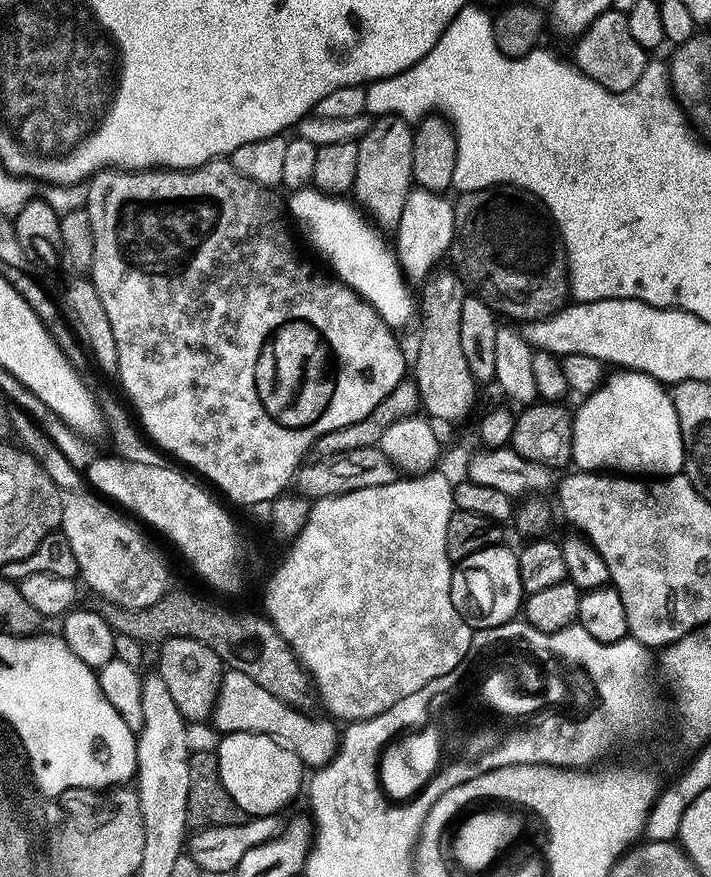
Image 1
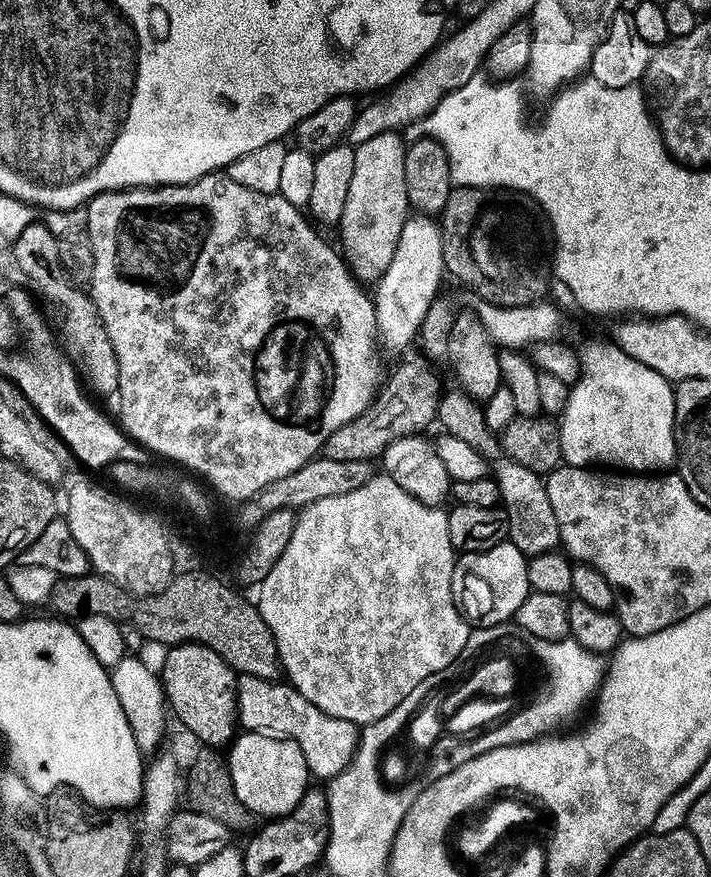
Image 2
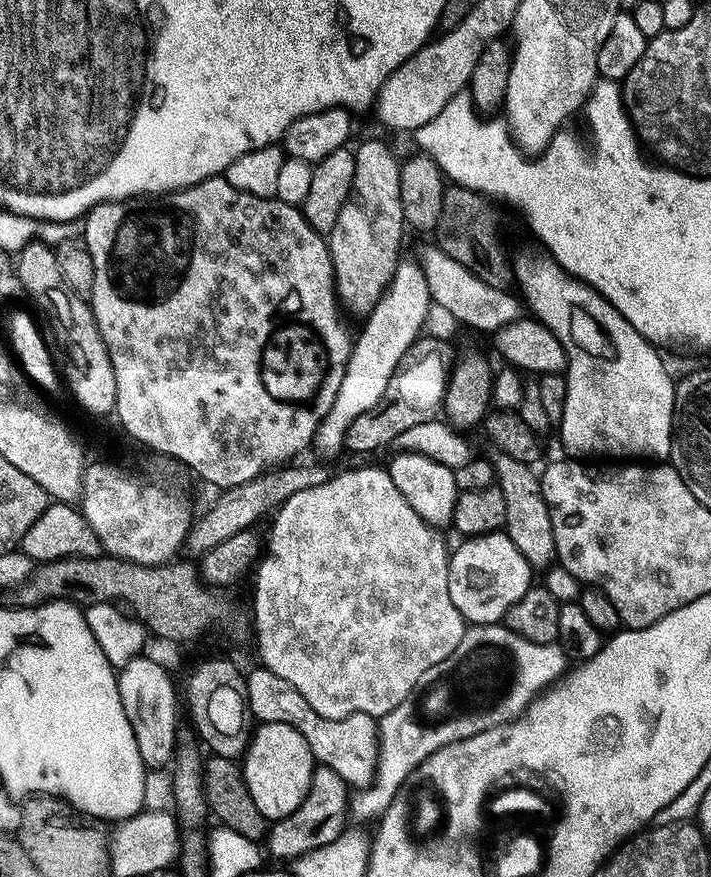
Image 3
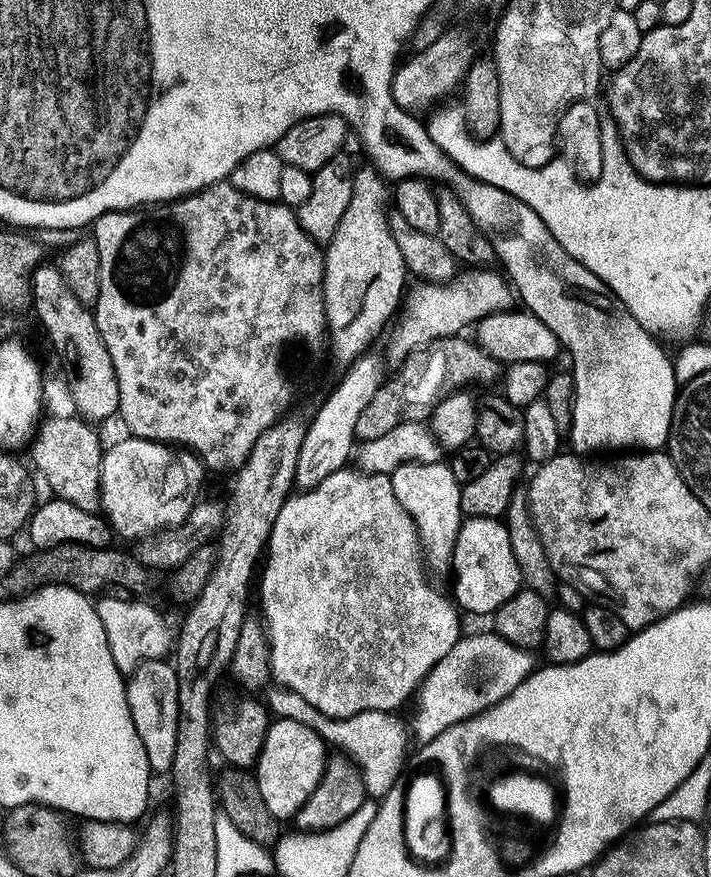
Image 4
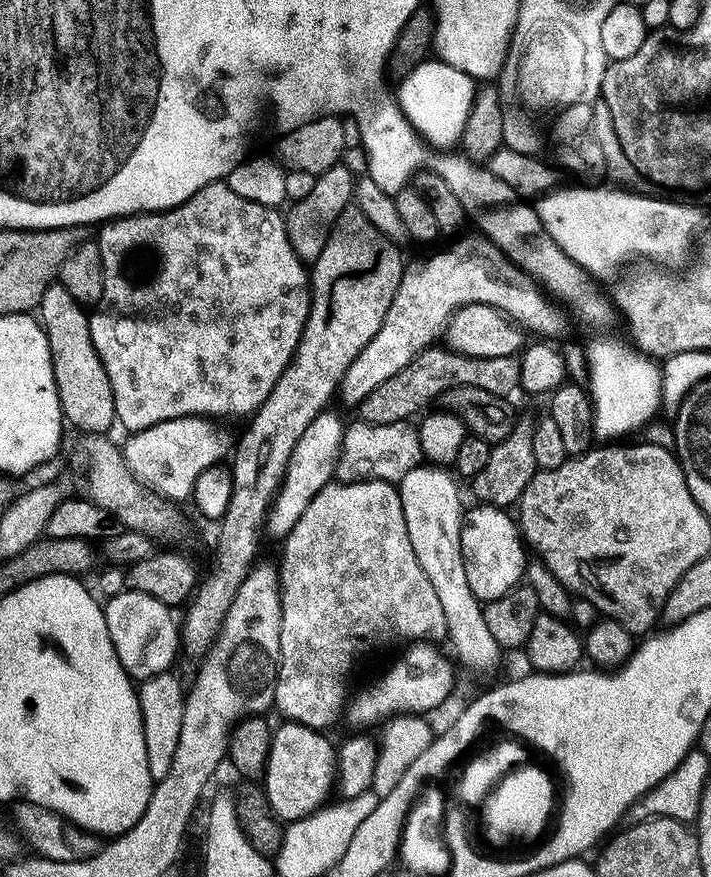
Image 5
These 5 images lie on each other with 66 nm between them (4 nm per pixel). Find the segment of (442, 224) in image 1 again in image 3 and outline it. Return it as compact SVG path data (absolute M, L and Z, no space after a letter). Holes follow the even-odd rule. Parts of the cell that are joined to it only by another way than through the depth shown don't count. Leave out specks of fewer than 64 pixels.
M401 259L384 296L363 321L365 324L360 336L358 332L355 337L338 398L334 398L330 414L326 414L326 418L320 423L320 429L316 431L314 449L316 448L318 455L336 456L345 451L344 439L354 418L366 414L366 410L370 410L382 398L390 378L400 365L400 359L421 335L420 327L428 316L428 308L430 309L430 297L424 272L415 259Z

